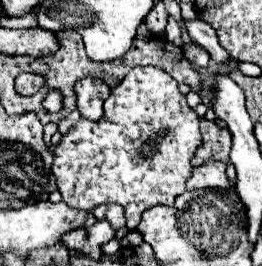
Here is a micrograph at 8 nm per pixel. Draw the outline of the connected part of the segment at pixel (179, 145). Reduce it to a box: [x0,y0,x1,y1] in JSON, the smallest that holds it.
[53,67,199,231]

